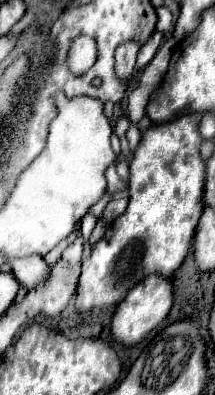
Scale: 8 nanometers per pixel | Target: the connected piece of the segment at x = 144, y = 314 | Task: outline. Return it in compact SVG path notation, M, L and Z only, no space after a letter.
M160 274L146 276L140 284L128 290L124 300L116 306L116 312L112 316L112 336L124 346L136 346L150 330L154 330L168 316L172 308L172 300L174 300L174 294L168 278Z

